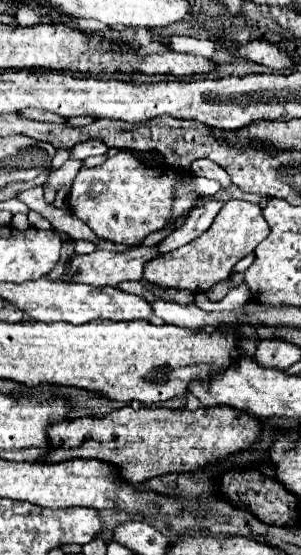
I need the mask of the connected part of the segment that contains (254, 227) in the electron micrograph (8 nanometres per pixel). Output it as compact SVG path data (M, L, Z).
M227 201L213 221L209 231L201 237L193 239L189 245L169 251L157 261L151 261L145 279L159 287L175 287L187 289L191 293L201 293L201 285L215 285L217 281L229 278L229 269L243 259L245 255L253 253L253 249L269 235L269 225L261 213L257 203L247 201Z

